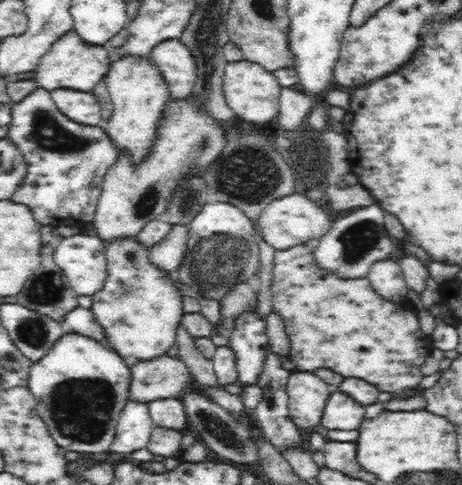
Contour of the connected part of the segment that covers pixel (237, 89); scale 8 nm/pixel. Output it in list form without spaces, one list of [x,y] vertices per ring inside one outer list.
[[[249,61],[228,62],[223,75],[225,101],[236,117],[252,124],[265,124],[275,120],[279,113],[280,84],[261,65]]]

